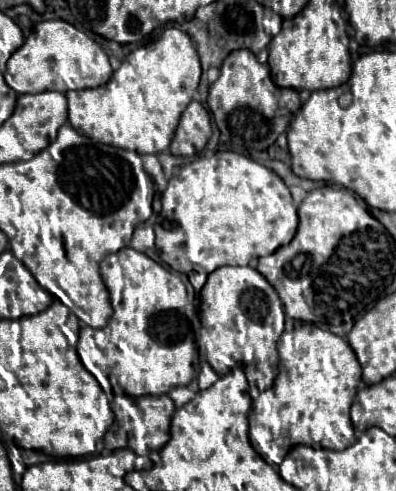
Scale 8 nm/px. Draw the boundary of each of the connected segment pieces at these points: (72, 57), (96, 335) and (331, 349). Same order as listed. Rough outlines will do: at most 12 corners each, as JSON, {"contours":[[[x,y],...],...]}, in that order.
{"contours":[[[62,19],[12,53],[16,93],[104,85],[104,49]],[[132,247],[76,350],[109,402],[194,378],[199,300]],[[298,321],[249,440],[268,464],[356,441],[352,347]]]}

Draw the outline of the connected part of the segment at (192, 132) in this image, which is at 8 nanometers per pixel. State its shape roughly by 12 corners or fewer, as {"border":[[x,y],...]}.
{"border":[[192,101],[182,113],[170,153],[194,157],[212,129],[208,111]]}

